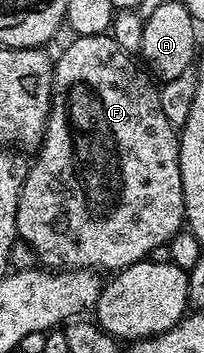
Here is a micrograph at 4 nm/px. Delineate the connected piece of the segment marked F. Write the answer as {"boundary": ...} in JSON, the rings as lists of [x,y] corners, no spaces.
{"boundary":[[[111,34],[82,36],[76,35],[62,57],[54,60],[52,68],[52,104],[48,113],[48,123],[44,127],[44,140],[35,152],[36,160],[31,160],[28,176],[18,197],[16,233],[28,243],[37,260],[48,269],[83,271],[91,269],[97,273],[115,273],[124,267],[149,258],[152,250],[168,244],[185,226],[184,194],[182,193],[182,173],[180,172],[180,137],[177,128],[166,121],[162,113],[162,101],[157,84],[141,68],[136,68],[137,60],[118,47]]]}

